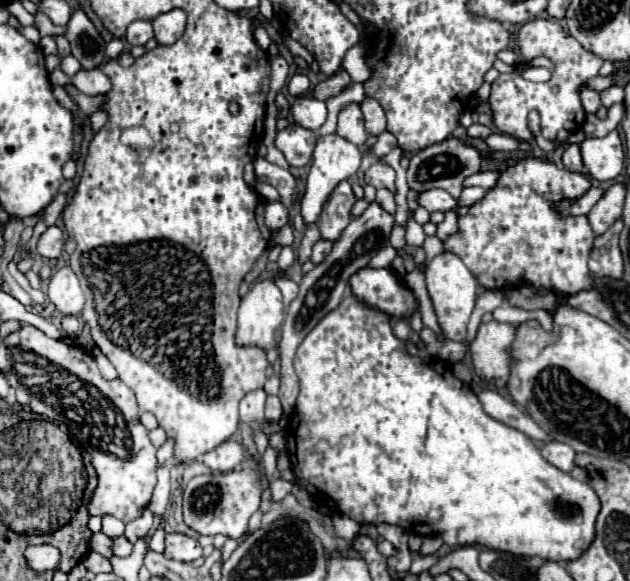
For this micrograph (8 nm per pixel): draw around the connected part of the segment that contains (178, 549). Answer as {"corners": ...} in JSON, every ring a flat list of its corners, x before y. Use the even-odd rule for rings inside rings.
{"corners":[[168,533,164,555,176,561,196,561,202,555,202,547,194,537,182,533]]}

